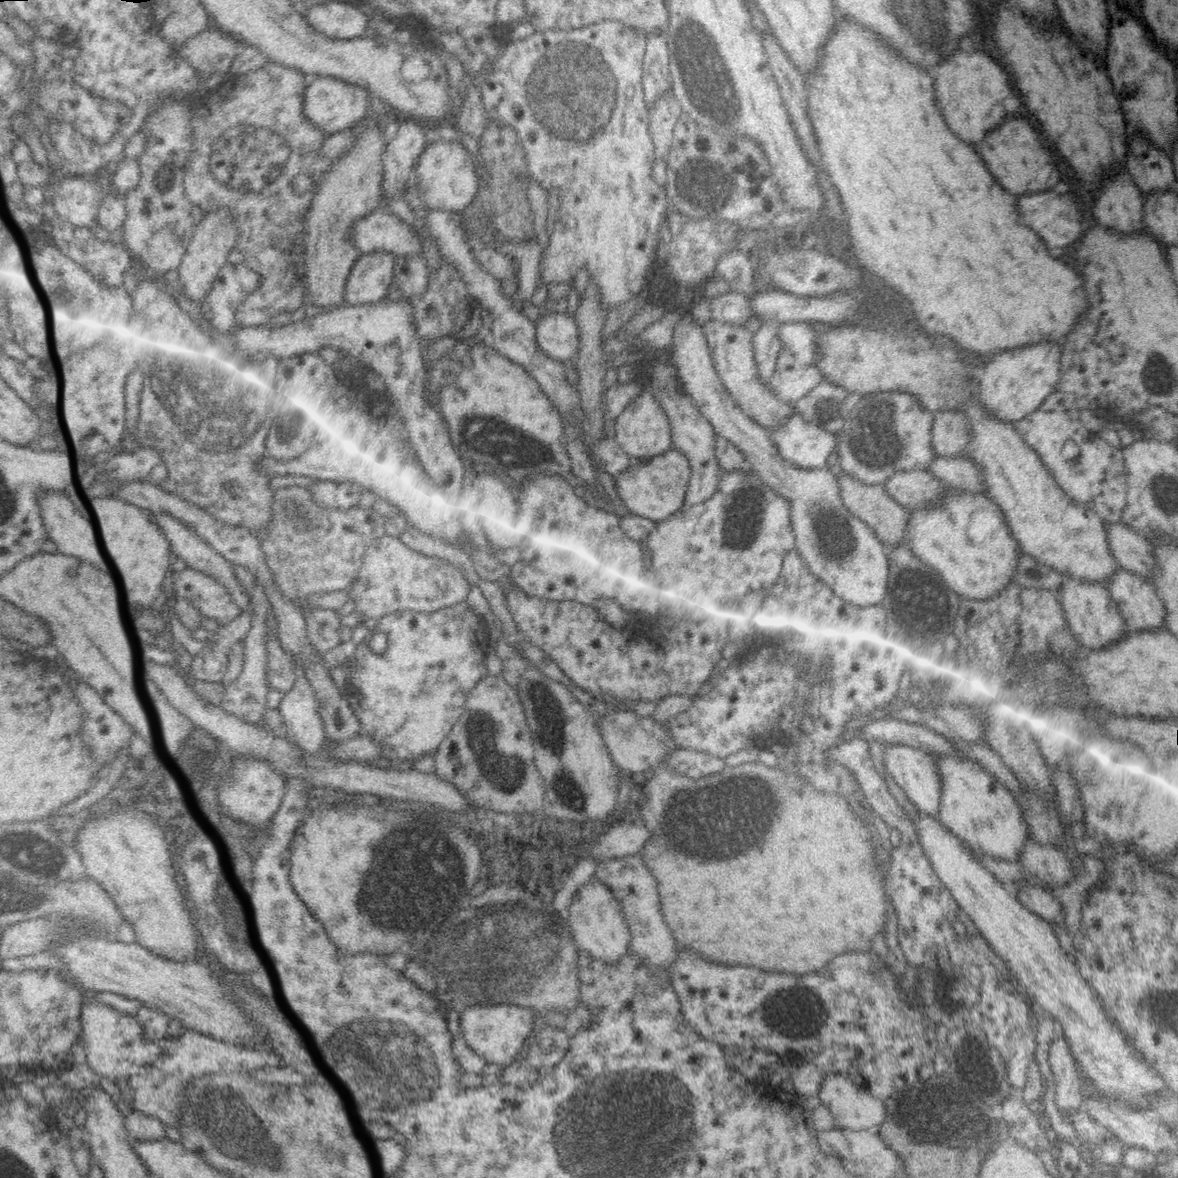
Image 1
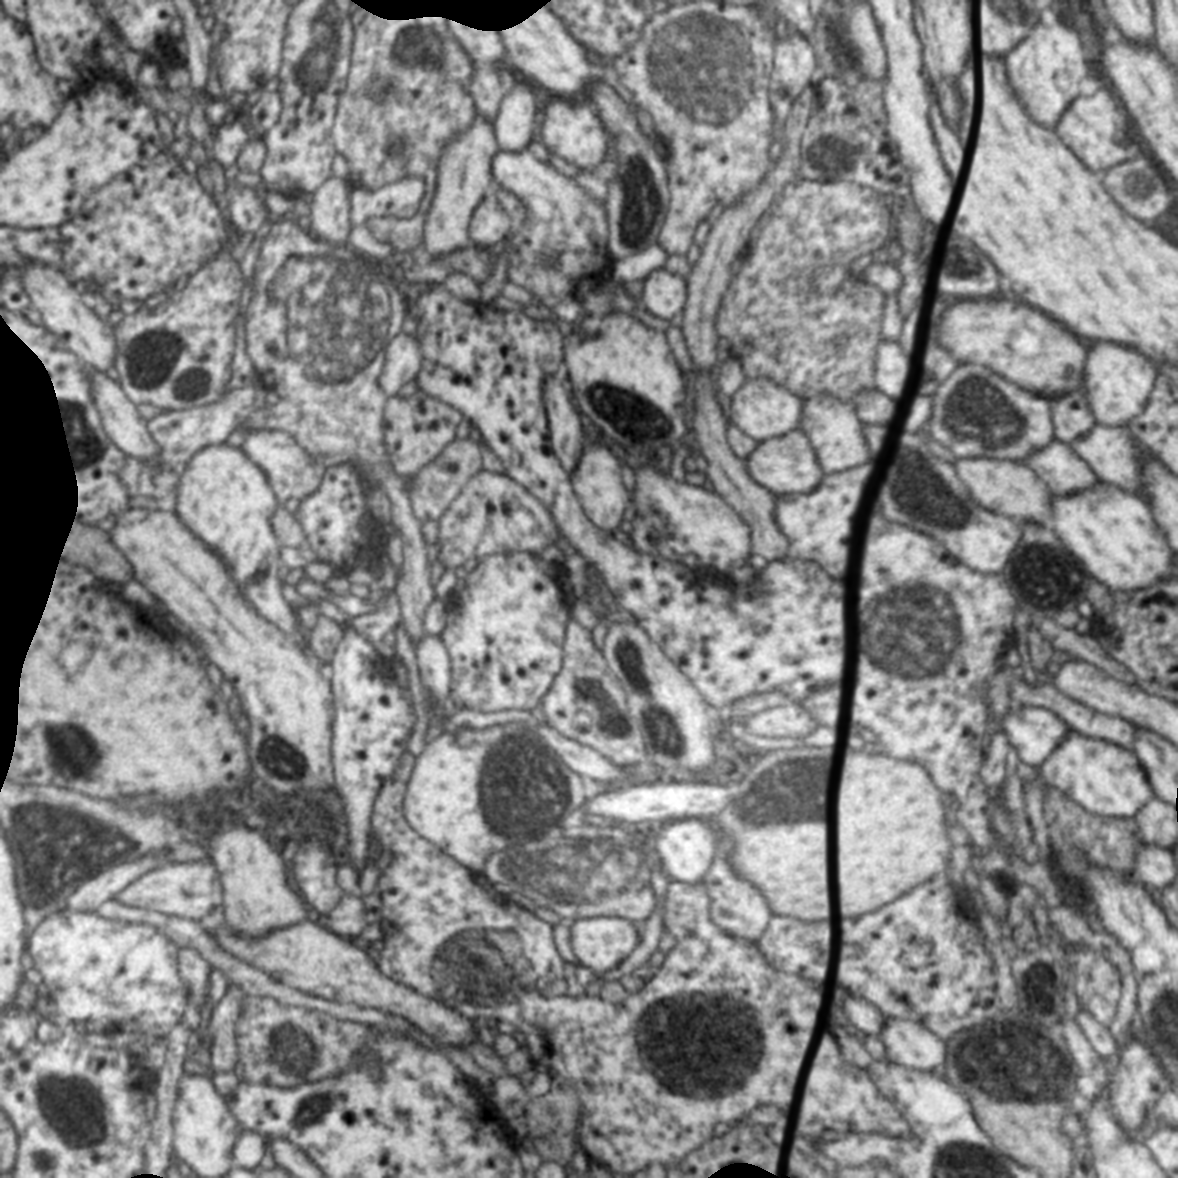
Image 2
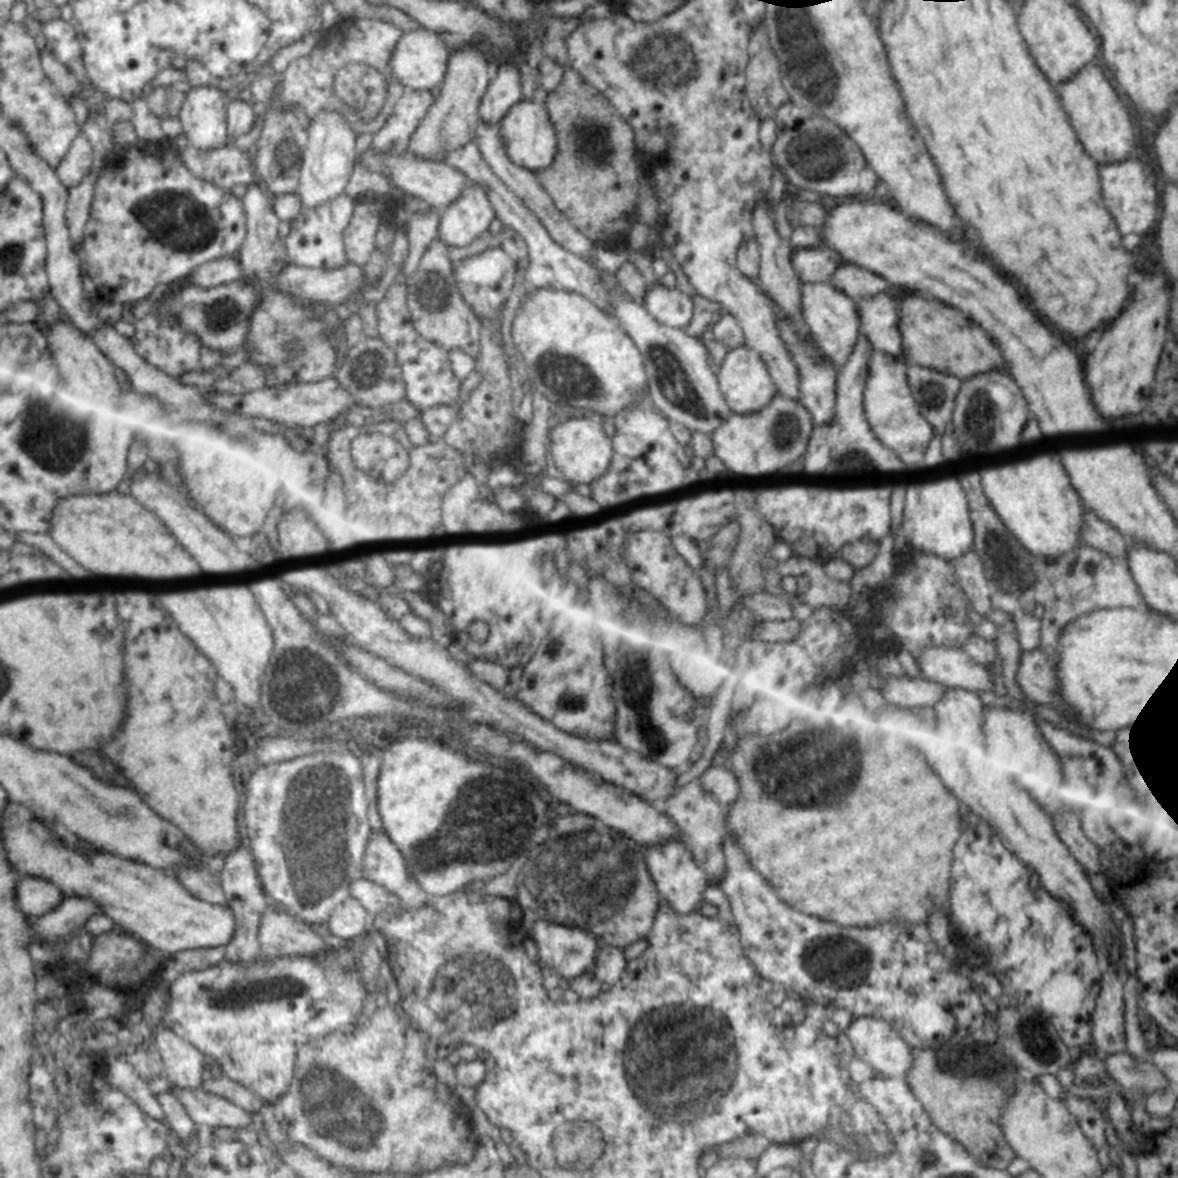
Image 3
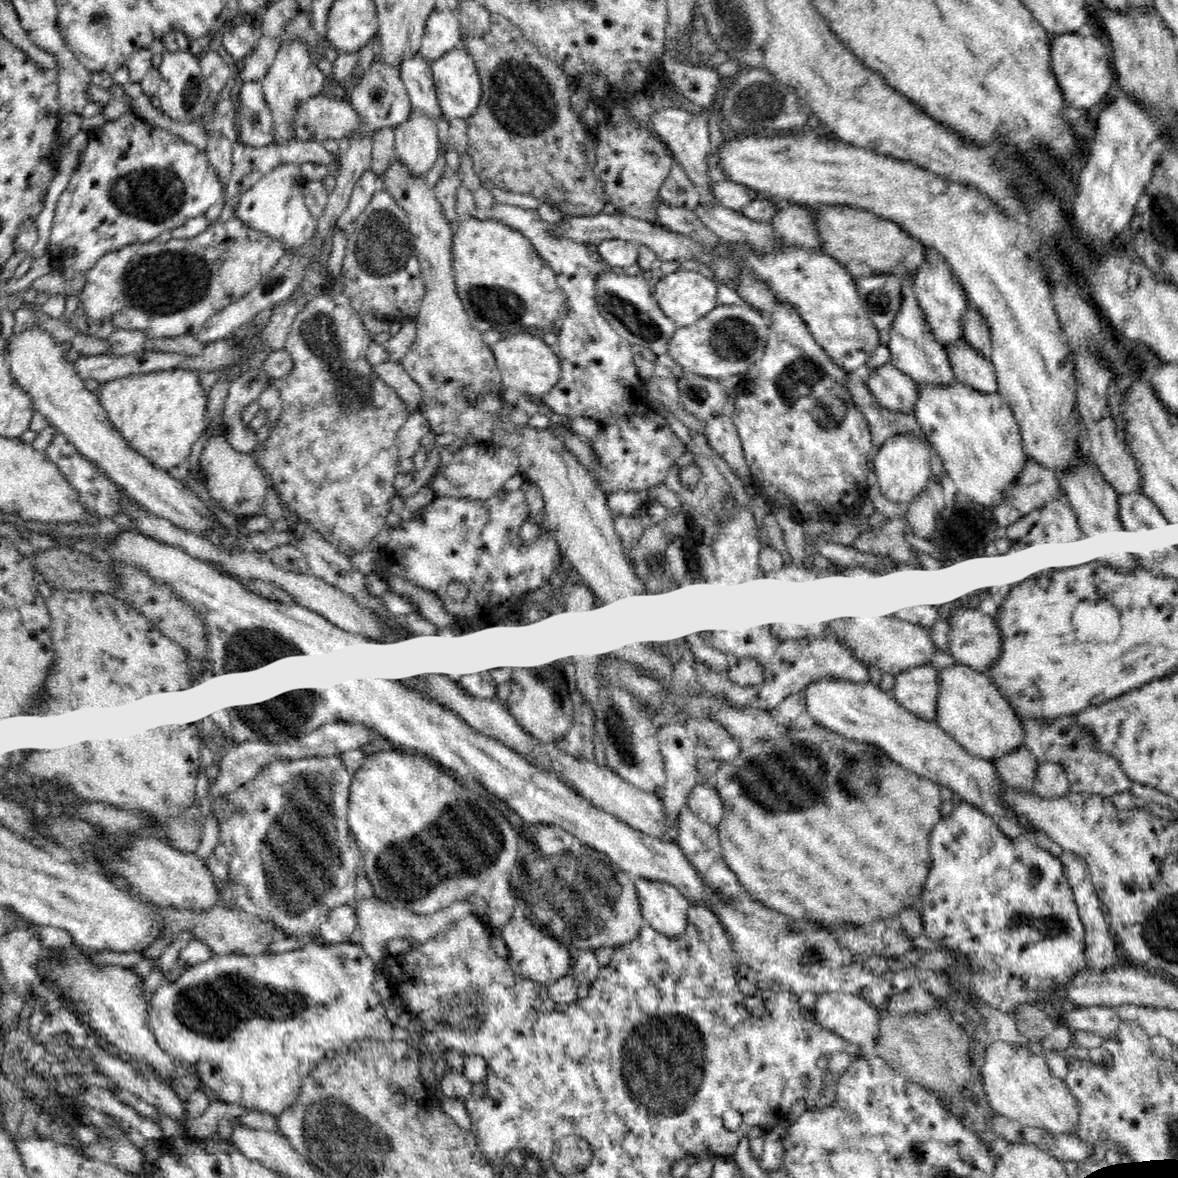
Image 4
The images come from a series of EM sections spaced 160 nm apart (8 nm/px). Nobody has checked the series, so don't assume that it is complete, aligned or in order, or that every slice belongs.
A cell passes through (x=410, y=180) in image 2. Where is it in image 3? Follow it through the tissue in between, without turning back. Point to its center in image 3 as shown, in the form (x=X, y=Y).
(x=316, y=238)

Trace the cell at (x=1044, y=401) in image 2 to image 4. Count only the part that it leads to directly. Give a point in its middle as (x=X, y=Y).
(x=940, y=295)

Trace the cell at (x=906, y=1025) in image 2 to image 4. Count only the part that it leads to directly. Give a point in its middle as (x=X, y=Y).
(x=850, y=1016)

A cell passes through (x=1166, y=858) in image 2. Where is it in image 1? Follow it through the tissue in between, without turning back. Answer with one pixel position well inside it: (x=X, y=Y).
(x=1037, y=899)

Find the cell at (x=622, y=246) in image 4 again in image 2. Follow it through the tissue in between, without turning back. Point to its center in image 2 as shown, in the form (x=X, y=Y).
(x=664, y=294)

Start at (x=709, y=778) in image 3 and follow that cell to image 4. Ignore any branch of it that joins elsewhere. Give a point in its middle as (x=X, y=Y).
(x=707, y=804)

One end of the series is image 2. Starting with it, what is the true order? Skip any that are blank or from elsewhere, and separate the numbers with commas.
2, 1, 3, 4

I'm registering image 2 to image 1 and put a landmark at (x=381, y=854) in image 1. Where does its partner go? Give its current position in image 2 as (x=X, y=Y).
(x=478, y=787)

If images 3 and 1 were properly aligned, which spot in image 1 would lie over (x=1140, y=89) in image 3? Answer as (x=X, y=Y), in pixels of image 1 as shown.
(x=1057, y=124)

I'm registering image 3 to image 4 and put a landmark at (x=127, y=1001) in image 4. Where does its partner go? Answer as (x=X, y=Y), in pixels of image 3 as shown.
(x=145, y=992)

